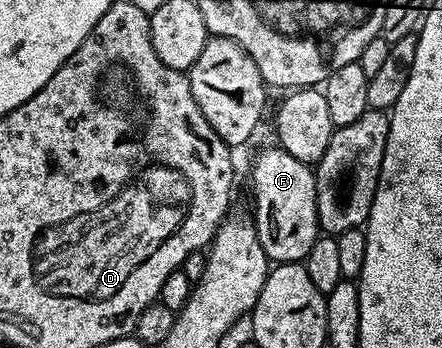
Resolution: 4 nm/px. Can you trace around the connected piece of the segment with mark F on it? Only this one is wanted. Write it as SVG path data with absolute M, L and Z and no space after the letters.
M279 146L262 149L252 164L252 196L256 199L254 223L258 242L262 242L262 250L268 255L269 261L276 264L303 262L310 254L310 246L314 246L317 236L322 232L318 222L316 173L313 165L298 162L294 154L286 154L286 150Z

